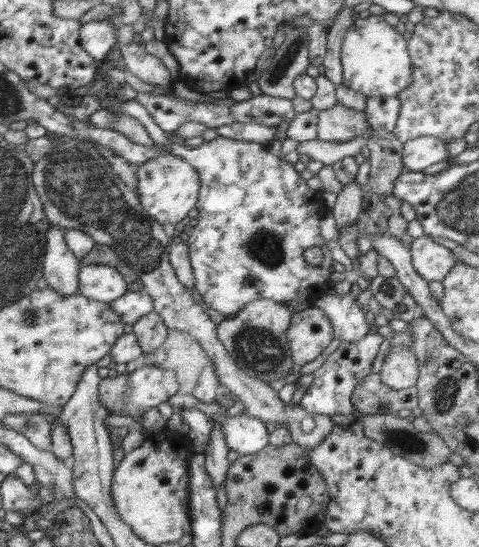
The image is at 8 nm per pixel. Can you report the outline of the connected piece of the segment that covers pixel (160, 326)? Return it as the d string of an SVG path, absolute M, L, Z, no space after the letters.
M154 311L140 317L133 328L136 342L142 348L143 355L150 354L150 352L154 352L154 349L160 348L169 333L169 327L164 325L164 320Z

